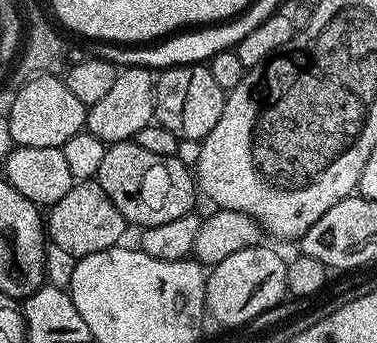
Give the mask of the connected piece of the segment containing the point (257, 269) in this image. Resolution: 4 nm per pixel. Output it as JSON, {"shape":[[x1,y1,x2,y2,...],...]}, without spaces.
{"shape":[[268,244,248,246,243,248,243,252,235,252,232,256,227,256,227,260,223,260,208,271,205,279,205,308,208,317,214,318,221,326,241,326,244,322,267,313,272,306,279,305,284,298,287,298,286,265,286,259,284,257,281,259]]}

